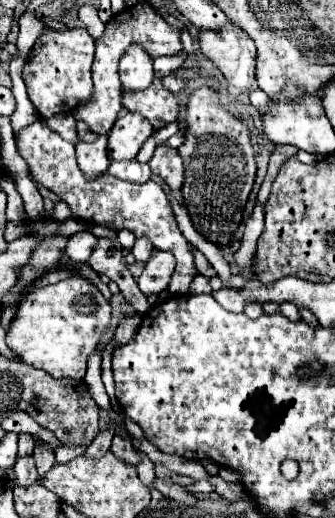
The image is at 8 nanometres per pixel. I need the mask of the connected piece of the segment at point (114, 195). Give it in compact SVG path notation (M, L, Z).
M36 119L32 125L24 127L18 133L16 145L18 145L18 153L28 163L30 173L44 187L48 187L52 193L56 193L60 197L60 201L64 201L70 207L72 219L86 221L88 225L114 227L118 231L128 229L130 233L134 233L136 239L144 237L144 239L152 241L152 245L156 249L172 253L176 257L176 269L172 273L168 291L172 295L188 293L188 285L196 277L194 257L190 253L188 241L184 239L184 235L178 229L178 223L174 219L172 207L166 199L166 193L162 191L162 187L156 181L150 179L150 181L138 185L138 183L128 183L128 181L116 179L110 173L102 173L96 179L88 179L76 163L74 145L70 145L58 133L48 129L48 125L42 125L40 119Z

